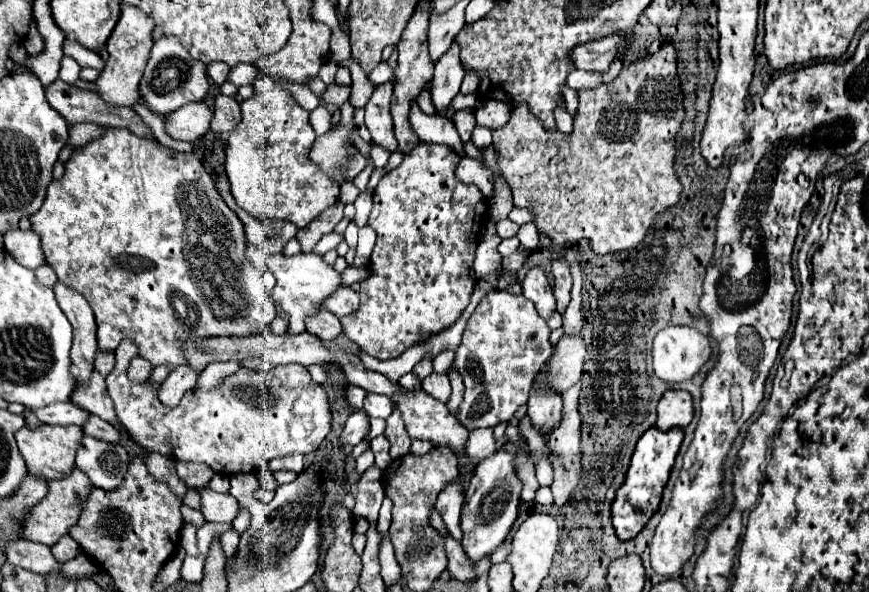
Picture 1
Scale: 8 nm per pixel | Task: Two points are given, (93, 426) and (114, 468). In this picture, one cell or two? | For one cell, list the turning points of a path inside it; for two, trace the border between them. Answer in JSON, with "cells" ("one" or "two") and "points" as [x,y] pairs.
{"cells":"two","points":[[84,435],[90,435],[91,437],[95,437],[95,439],[100,439],[101,441],[108,441],[109,443],[122,443]]}

